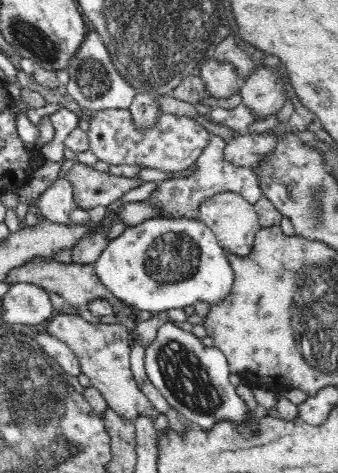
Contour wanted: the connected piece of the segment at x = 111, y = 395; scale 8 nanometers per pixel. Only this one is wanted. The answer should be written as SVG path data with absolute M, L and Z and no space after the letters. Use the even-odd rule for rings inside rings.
M65 310L55 313L48 320L47 333L61 340L71 348L80 362L80 369L90 380L90 384L101 391L106 405L115 413L134 420L142 414L155 418L160 412L146 399L137 386L130 369L132 336L125 325L119 323L94 324L83 319L77 312Z

